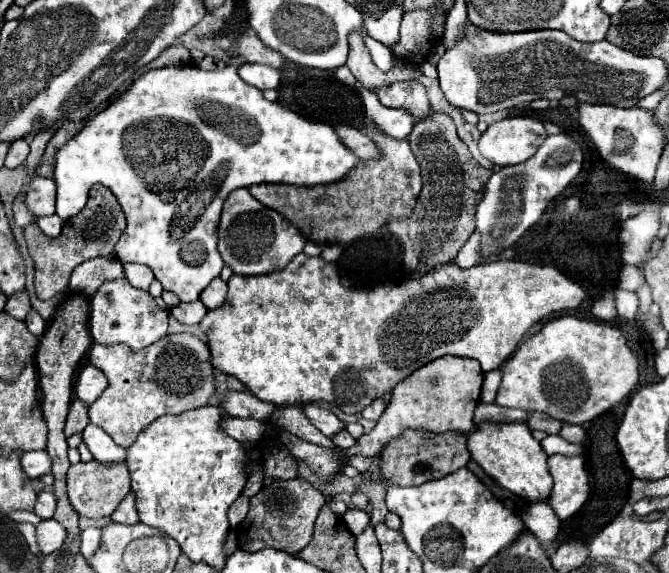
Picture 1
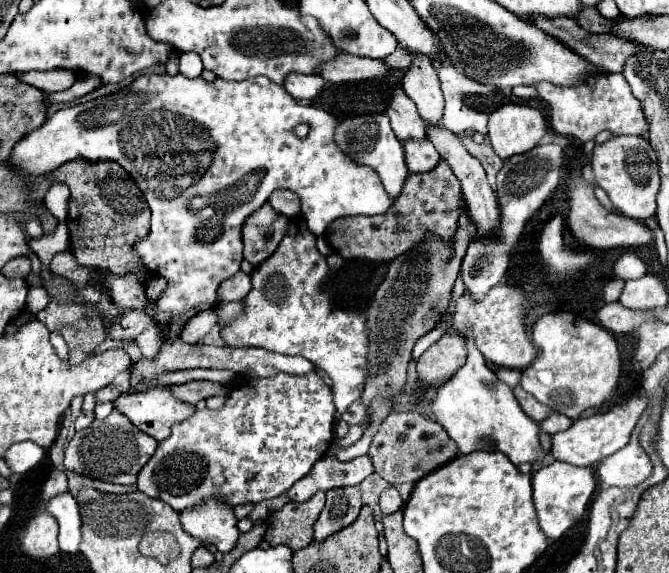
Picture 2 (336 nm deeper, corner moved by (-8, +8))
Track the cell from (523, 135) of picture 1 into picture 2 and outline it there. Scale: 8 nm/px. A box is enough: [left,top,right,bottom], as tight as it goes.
[488,104,546,160]

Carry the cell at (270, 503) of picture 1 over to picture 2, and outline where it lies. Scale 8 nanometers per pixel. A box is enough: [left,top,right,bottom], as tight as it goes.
[264,492,324,550]

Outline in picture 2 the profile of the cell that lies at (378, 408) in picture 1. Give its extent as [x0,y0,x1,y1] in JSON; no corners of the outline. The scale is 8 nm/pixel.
[341,399,365,426]

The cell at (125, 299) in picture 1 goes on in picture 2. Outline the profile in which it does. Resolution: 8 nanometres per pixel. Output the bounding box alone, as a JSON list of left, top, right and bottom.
[122,338,140,362]

